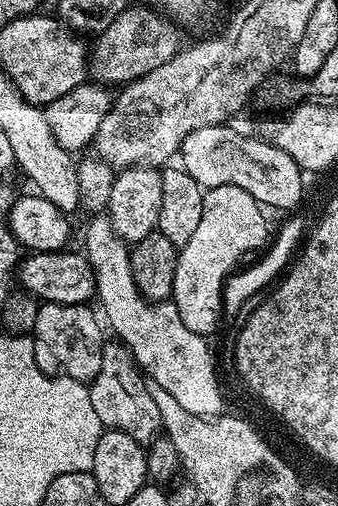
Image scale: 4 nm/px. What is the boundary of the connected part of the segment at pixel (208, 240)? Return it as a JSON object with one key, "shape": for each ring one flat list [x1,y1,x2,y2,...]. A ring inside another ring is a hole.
{"shape":[[233,184,204,189,203,211,189,244,179,250,177,272,171,298,185,320,189,332,211,336,223,310,223,285,231,269,246,254,251,254,267,238,267,218,264,207,249,192]]}

